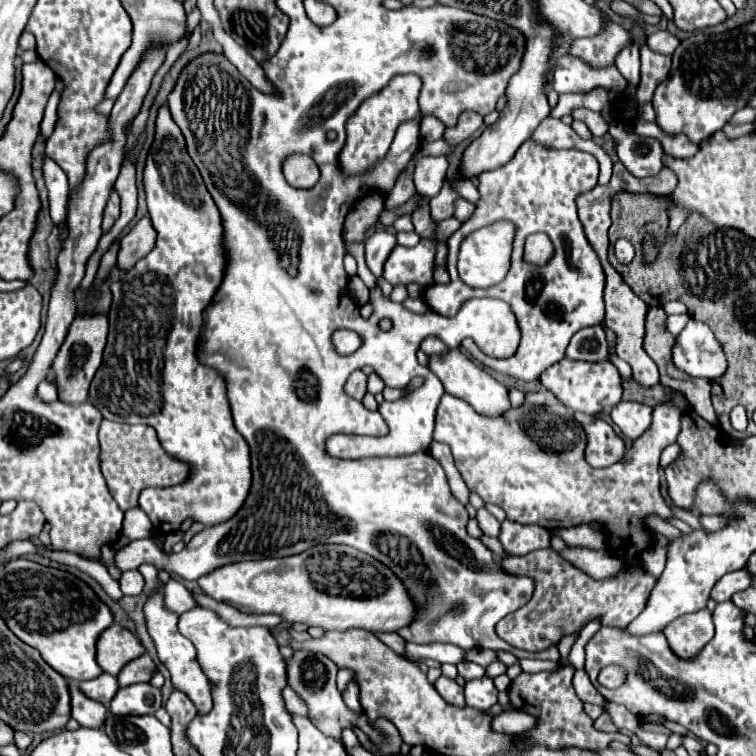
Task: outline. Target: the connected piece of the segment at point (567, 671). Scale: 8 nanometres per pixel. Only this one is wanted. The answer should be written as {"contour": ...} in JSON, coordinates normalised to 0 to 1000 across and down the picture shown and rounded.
{"contour":[[[742,882],[734,890],[689,890],[673,909],[676,933],[687,940],[697,940],[713,948],[713,956],[705,967],[692,970],[702,983],[718,983],[724,988],[769,988],[769,991],[803,991],[806,980],[835,983],[831,972],[820,967],[803,970],[784,962],[784,951],[771,940],[771,927],[761,919],[755,906],[755,882]]]}

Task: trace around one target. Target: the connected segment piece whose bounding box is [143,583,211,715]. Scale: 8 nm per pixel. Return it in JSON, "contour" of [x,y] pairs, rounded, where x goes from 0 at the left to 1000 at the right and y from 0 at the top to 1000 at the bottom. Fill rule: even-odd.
{"contour":[[[216,771],[194,790],[192,795],[192,821],[194,821],[194,832],[197,832],[197,840],[200,845],[205,848],[205,856],[208,856],[208,864],[210,864],[210,872],[213,877],[224,885],[226,890],[226,901],[229,901],[229,909],[242,914],[245,919],[250,919],[250,925],[258,930],[261,935],[261,943],[276,943],[279,940],[279,903],[274,901],[274,896],[269,893],[263,877],[261,877],[261,869],[258,869],[258,856],[250,845],[245,845],[237,835],[234,835],[234,811],[224,808],[218,800],[216,800]]]}

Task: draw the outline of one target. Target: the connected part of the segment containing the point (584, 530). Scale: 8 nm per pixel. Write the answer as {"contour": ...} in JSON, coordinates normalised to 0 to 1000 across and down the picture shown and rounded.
{"contour":[[[766,694],[755,700],[731,700],[729,708],[739,708],[750,721],[769,721],[779,726],[803,726],[800,708],[782,700],[779,694]]]}

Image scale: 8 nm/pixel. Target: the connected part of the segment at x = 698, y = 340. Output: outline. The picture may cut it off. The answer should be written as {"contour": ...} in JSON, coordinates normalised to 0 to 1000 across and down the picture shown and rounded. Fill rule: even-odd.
{"contour":[[[919,422],[896,446],[890,459],[890,480],[910,496],[946,503],[962,491],[959,467],[943,438]]]}

